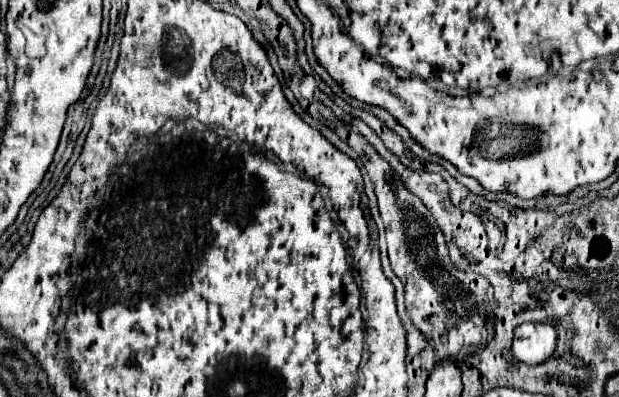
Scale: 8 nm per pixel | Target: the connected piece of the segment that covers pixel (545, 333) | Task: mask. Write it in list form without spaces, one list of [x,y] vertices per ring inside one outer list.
[[[522,323],[514,331],[514,357],[530,367],[542,365],[556,355],[558,331],[552,325]]]

